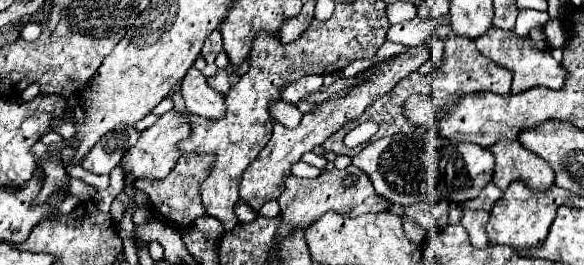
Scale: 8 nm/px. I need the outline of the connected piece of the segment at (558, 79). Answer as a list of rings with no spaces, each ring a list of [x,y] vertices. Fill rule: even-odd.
[[[490,28],[484,36],[476,38],[476,48],[480,50],[482,56],[490,58],[492,62],[496,62],[502,68],[508,68],[514,78],[512,78],[512,94],[524,92],[528,88],[534,86],[564,86],[564,68],[560,62],[556,62],[548,50],[548,46],[544,42],[532,42],[528,36],[520,38],[514,32],[508,30],[500,30],[500,28]]]

